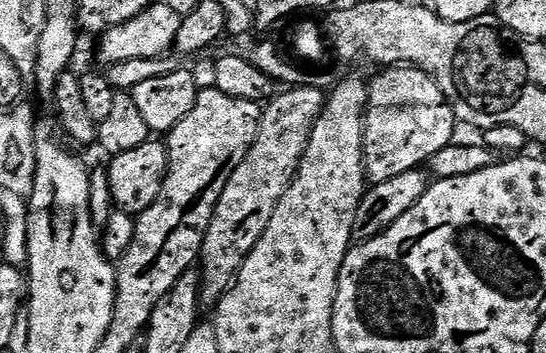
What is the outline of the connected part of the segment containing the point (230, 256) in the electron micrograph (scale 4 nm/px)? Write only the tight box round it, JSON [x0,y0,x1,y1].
[201,87,325,304]

